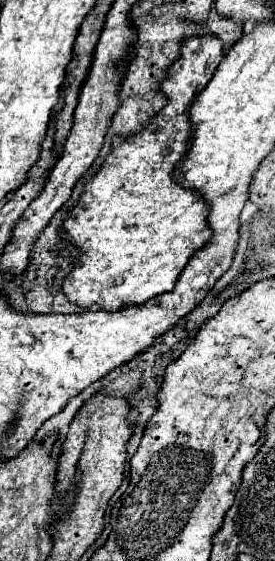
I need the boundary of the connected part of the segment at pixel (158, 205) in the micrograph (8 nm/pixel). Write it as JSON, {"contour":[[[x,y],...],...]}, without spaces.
{"contour":[[[195,28],[193,34],[181,38],[181,54],[179,54],[179,58],[169,66],[167,76],[165,76],[165,80],[161,82],[161,92],[165,94],[167,104],[151,118],[151,122],[149,122],[141,132],[137,132],[137,134],[133,134],[133,136],[121,136],[121,134],[119,134],[119,136],[113,136],[113,142],[111,142],[111,144],[113,144],[113,150],[111,150],[111,154],[105,158],[103,166],[93,174],[93,178],[85,184],[79,202],[73,206],[73,210],[69,212],[69,218],[63,222],[63,232],[65,232],[63,238],[65,238],[69,244],[73,244],[73,248],[79,252],[79,256],[75,256],[75,260],[73,260],[71,272],[63,278],[63,284],[61,284],[61,288],[63,288],[63,292],[65,292],[65,298],[67,298],[71,304],[75,304],[75,306],[79,306],[79,308],[83,308],[83,310],[105,310],[105,312],[117,312],[119,308],[125,308],[125,306],[129,306],[129,304],[131,304],[131,306],[133,306],[133,304],[135,304],[135,306],[141,306],[141,304],[145,304],[147,300],[151,300],[153,296],[173,290],[173,286],[175,286],[177,278],[179,278],[179,272],[183,272],[183,268],[187,266],[189,258],[191,258],[199,248],[203,248],[203,246],[207,244],[207,240],[211,238],[211,230],[209,230],[209,224],[207,224],[207,212],[209,212],[207,206],[205,206],[203,200],[199,200],[193,192],[189,192],[189,190],[181,188],[179,184],[175,184],[175,182],[171,180],[171,174],[173,174],[177,162],[183,158],[183,154],[185,154],[185,150],[187,150],[187,140],[189,140],[189,134],[191,134],[189,108],[191,108],[193,100],[201,94],[201,90],[205,88],[205,84],[211,80],[211,76],[213,76],[217,64],[221,62],[221,58],[223,58],[223,44],[221,44],[221,40],[217,40],[217,36],[213,36],[213,32],[209,32],[207,28]]]}

